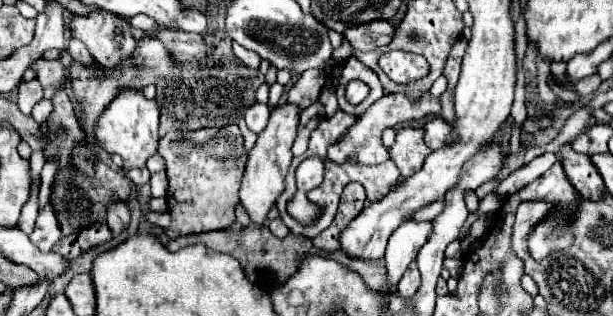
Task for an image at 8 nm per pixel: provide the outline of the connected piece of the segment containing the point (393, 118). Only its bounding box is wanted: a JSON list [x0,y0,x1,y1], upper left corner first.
[327,92,441,164]

